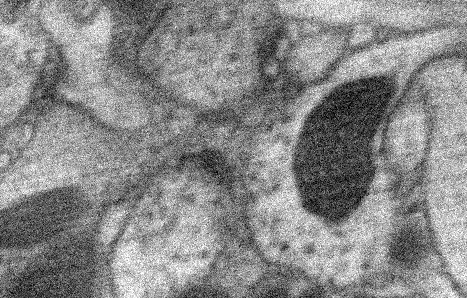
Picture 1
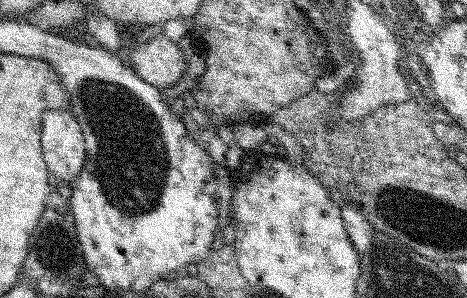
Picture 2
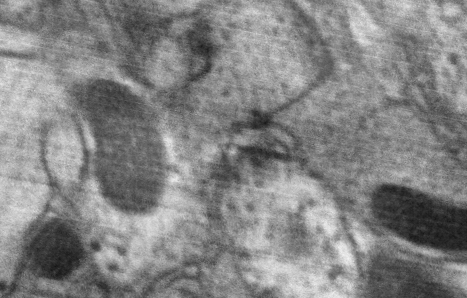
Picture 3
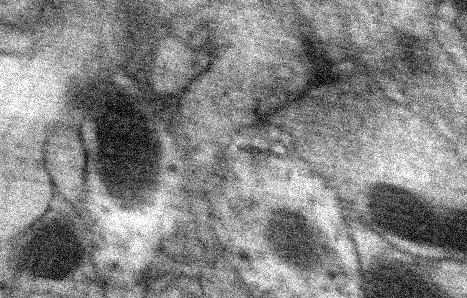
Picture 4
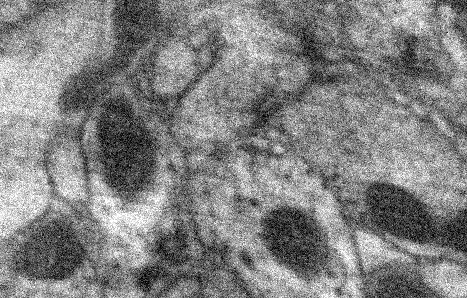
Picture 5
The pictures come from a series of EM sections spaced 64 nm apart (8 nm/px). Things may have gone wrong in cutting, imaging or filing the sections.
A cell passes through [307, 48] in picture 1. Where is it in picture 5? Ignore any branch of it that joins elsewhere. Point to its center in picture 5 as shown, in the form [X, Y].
[177, 68]

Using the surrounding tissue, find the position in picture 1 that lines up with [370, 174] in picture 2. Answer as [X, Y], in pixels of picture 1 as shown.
[96, 174]

